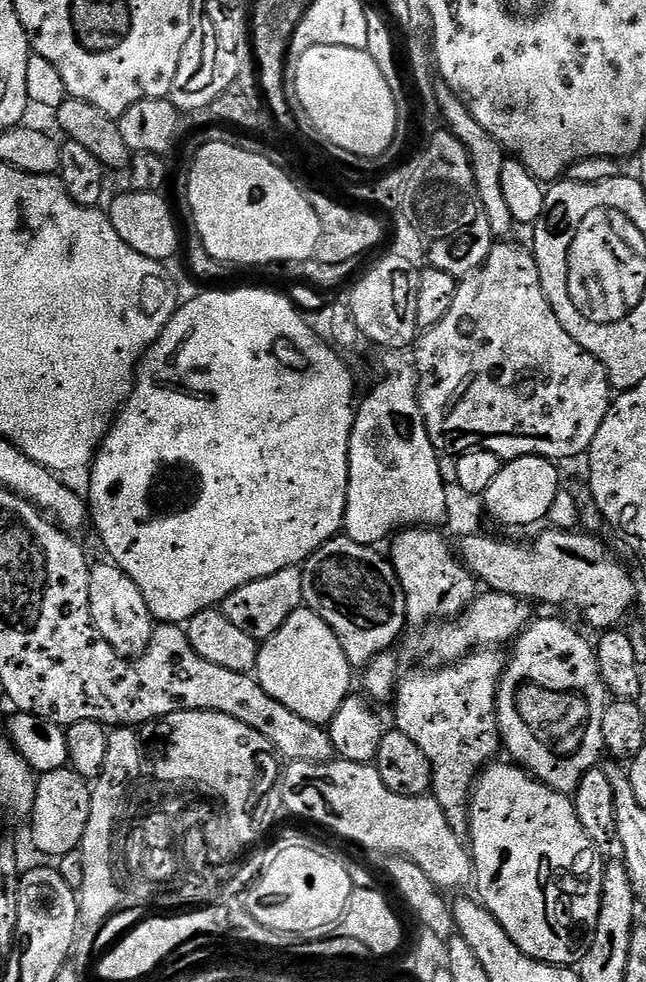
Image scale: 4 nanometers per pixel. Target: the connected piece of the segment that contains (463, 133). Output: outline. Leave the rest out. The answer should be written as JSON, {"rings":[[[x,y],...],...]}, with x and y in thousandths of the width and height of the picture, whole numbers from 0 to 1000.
{"rings":[[[681,84],[675,88],[676,104],[681,108],[680,117],[693,124],[692,133],[706,138],[721,149],[728,169],[734,173],[734,185],[740,189],[740,202],[746,202],[746,210],[752,214],[752,222],[759,222],[759,234],[763,241],[786,242],[796,233],[796,225],[789,218],[789,213],[783,210],[783,201],[777,193],[777,169],[783,162],[783,152],[780,148],[772,147],[765,140],[749,131],[740,128],[740,120],[724,111],[723,106],[707,95],[701,94],[692,86]]]}

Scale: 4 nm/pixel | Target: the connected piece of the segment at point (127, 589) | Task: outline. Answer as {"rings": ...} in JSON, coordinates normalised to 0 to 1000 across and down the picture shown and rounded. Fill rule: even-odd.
{"rings":[[[172,572],[141,575],[136,585],[136,616],[146,637],[152,637],[152,646],[176,658],[184,668],[209,670],[218,668],[232,658],[232,650],[238,632],[232,617],[226,617],[226,609],[220,609],[220,601],[183,575]]]}

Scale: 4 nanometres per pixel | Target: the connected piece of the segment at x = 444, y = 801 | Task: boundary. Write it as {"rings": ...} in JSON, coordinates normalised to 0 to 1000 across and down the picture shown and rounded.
{"rings":[[[732,662],[723,668],[703,676],[676,679],[675,684],[638,684],[632,689],[621,691],[613,698],[610,706],[610,718],[613,717],[613,737],[611,740],[622,747],[628,747],[628,752],[638,753],[647,760],[647,764],[653,764],[653,768],[659,768],[659,772],[666,772],[666,780],[669,781],[669,801],[666,809],[678,817],[678,821],[684,821],[684,825],[690,829],[690,837],[697,837],[697,845],[703,845],[714,853],[724,851],[724,821],[731,813],[731,804],[737,796],[738,790],[769,773],[768,765],[772,767],[777,762],[774,753],[774,736],[771,735],[771,727],[768,726],[768,699],[772,697],[780,678],[783,675],[782,665],[774,662]]]}

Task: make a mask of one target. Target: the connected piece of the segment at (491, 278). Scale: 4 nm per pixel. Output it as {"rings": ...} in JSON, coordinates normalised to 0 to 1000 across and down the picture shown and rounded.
{"rings":[[[793,246],[763,247],[748,271],[707,288],[703,309],[697,311],[690,324],[684,324],[684,328],[678,328],[678,332],[655,335],[641,351],[641,359],[644,358],[641,374],[650,392],[650,416],[663,435],[666,450],[681,462],[711,462],[728,456],[751,456],[771,462],[771,466],[777,470],[800,468],[810,464],[837,464],[856,470],[885,468],[890,464],[902,465],[920,450],[926,438],[932,438],[932,426],[938,426],[941,415],[947,412],[949,404],[941,403],[941,399],[944,400],[941,378],[932,373],[932,369],[926,369],[926,365],[920,365],[920,360],[913,360],[901,352],[895,352],[895,348],[889,348],[889,344],[882,344],[882,340],[876,340],[870,328],[864,328],[864,324],[839,295],[830,262],[813,249],[810,253],[805,248],[786,247]]]}

